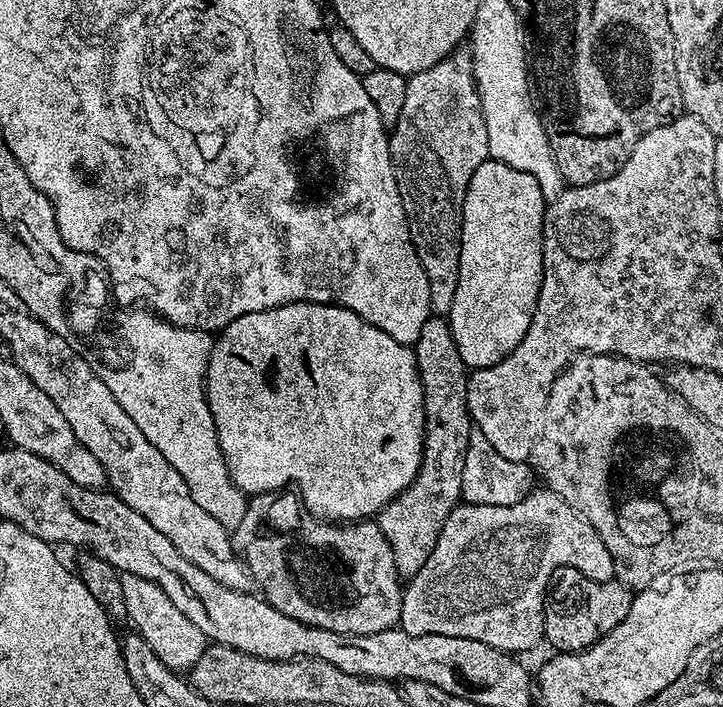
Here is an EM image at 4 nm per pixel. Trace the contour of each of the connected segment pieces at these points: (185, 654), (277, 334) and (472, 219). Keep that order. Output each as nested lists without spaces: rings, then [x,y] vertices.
[[[125,572],[122,575],[122,594],[126,598],[126,610],[131,627],[140,633],[142,638],[158,654],[158,658],[165,666],[173,670],[187,670],[193,668],[202,658],[202,654],[207,650],[210,641],[204,637],[202,630],[162,594],[162,586],[150,582],[146,578],[138,578],[138,574]]]
[[[303,300],[270,310],[247,312],[234,318],[234,322],[220,329],[215,337],[208,374],[204,378],[204,392],[208,396],[210,414],[214,418],[218,446],[222,450],[226,470],[232,484],[241,488],[249,497],[294,486],[304,505],[318,519],[329,522],[359,522],[375,517],[396,495],[406,490],[406,486],[416,481],[424,457],[424,395],[415,351],[409,345],[394,342],[390,334],[378,330],[378,326],[370,326],[370,322],[354,314],[354,310],[346,310],[341,304],[315,304]]]
[[[491,158],[484,160],[478,170],[474,170],[474,178],[470,178],[470,186],[466,186],[466,198],[462,206],[464,221],[462,222],[462,242],[460,243],[460,261],[458,262],[458,290],[454,290],[454,306],[450,306],[447,314],[447,322],[454,334],[454,342],[458,346],[458,354],[462,354],[462,362],[469,370],[494,366],[502,362],[526,338],[526,330],[530,330],[532,315],[538,302],[538,294],[544,277],[544,251],[542,250],[542,238],[544,237],[544,210],[546,201],[542,190],[538,190],[538,182],[534,174],[526,174],[522,170],[514,170],[514,166],[506,166],[502,162]]]

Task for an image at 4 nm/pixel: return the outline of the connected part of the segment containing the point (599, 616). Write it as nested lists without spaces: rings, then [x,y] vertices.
[[[577,568],[554,570],[544,597],[544,640],[552,643],[557,653],[581,652],[626,618],[632,598],[629,588],[615,579],[598,582],[586,578]]]

